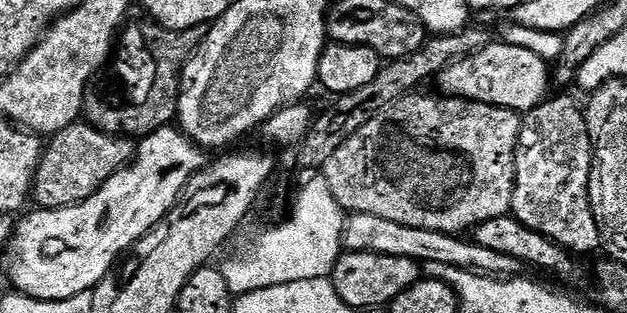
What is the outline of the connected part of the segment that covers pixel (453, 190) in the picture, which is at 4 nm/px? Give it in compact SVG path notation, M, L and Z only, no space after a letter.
M414 91L406 97L399 98L395 103L383 107L331 159L327 159L323 170L323 176L327 179L327 187L331 187L331 195L345 210L346 214L362 213L363 215L379 215L379 219L391 219L391 223L403 223L403 227L419 227L423 231L439 231L440 233L452 233L454 235L465 235L476 229L477 226L486 223L487 220L498 219L506 215L513 208L513 188L515 187L515 175L517 174L517 144L521 134L522 114L513 109L495 107L478 101L468 101L462 97L446 97L433 93L421 93L425 91Z

